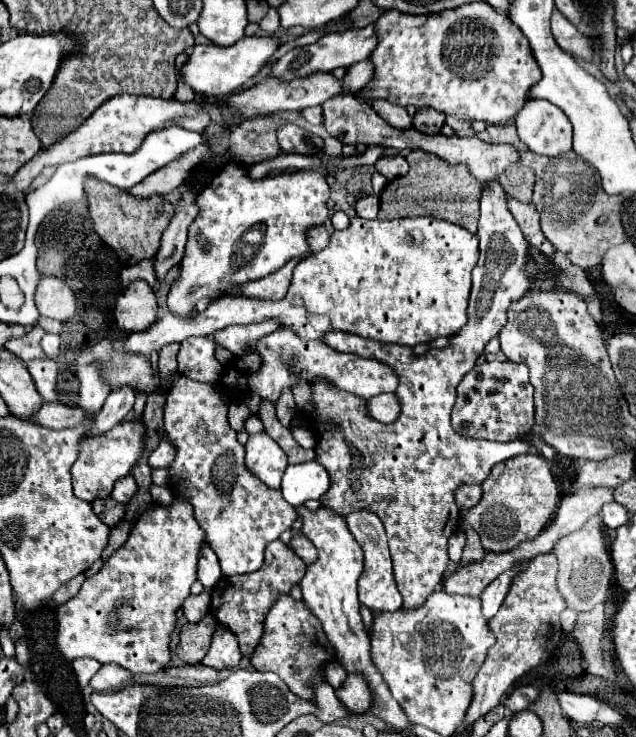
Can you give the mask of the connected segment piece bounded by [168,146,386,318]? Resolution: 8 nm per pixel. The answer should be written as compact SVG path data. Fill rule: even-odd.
M370 146L356 158L332 160L330 168L314 172L280 172L258 180L250 178L248 166L244 164L224 164L210 184L196 196L196 206L200 212L188 230L180 274L168 292L170 312L178 314L180 318L188 318L202 298L216 300L232 286L242 286L246 282L264 278L294 258L314 254L308 244L308 230L322 226L330 218L330 194L324 172L372 166L384 150L384 146Z

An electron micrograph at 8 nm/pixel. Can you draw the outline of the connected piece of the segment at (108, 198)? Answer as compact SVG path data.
M98 180L86 182L86 196L88 196L90 216L92 216L96 234L118 254L118 258L126 266L132 266L132 264L138 264L140 260L156 256L160 246L160 236L174 214L174 206L170 202L166 202L162 196L134 198L126 190L118 190Z

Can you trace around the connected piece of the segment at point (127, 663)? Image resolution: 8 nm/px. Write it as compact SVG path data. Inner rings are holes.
M174 498L172 504L150 504L134 522L130 536L122 548L102 566L102 570L84 580L82 590L72 600L56 608L56 650L68 662L76 658L96 658L100 664L116 662L132 674L152 674L168 668L172 660L170 636L176 628L176 610L190 596L192 584L198 580L198 556L204 544L204 530L192 518L192 504Z

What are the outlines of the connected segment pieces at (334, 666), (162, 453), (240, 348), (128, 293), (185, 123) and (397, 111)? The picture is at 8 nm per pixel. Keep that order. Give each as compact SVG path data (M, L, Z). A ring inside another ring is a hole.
M332 658L332 662L326 666L326 670L324 670L326 674L326 680L334 686L334 688L338 688L342 682L344 682L344 678L346 678L346 670L340 666L340 662L336 660L336 658Z
M166 438L158 444L158 448L150 454L148 464L150 468L168 468L172 464L172 458L176 456L176 446L172 446Z
M266 320L266 322L258 322L258 324L246 324L246 326L228 326L224 330L218 330L218 334L212 338L214 338L216 346L226 348L236 358L244 358L244 356L256 352L258 338L272 334L274 330L278 330L278 322Z
M138 280L118 294L114 306L114 318L126 332L146 332L156 322L156 298L146 282Z
M202 111L197 116L192 118L180 118L176 120L176 125L182 126L182 128L188 128L188 130L196 130L196 132L203 132L204 128L210 124L209 114Z
M372 102L372 106L376 108L376 112L394 128L398 130L410 130L412 128L412 118L408 116L406 108L402 106L394 106L394 104L388 104L388 102Z

